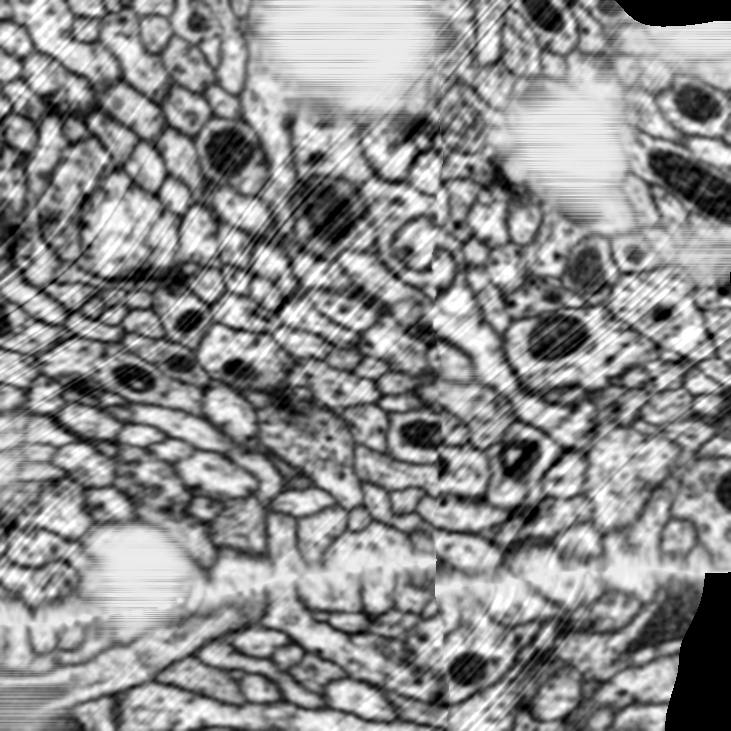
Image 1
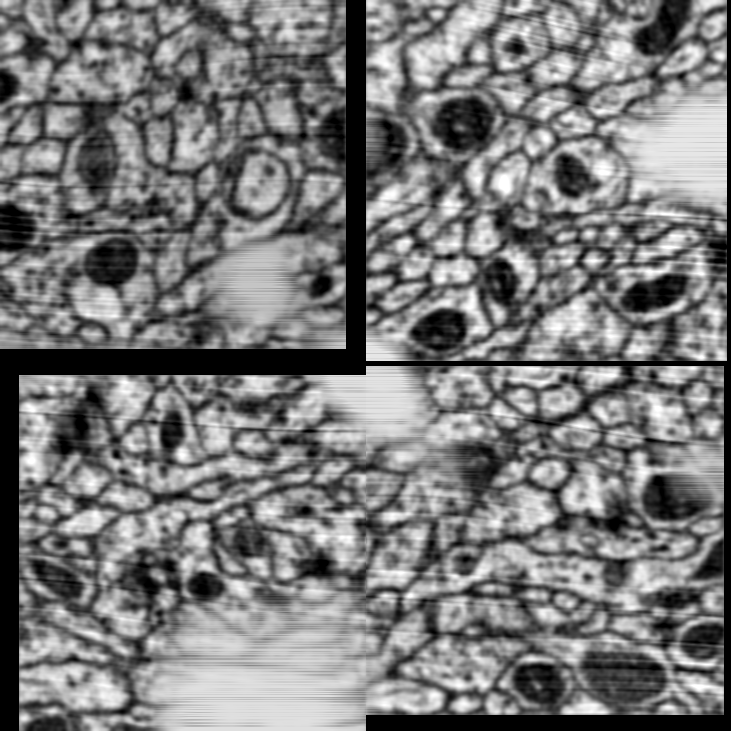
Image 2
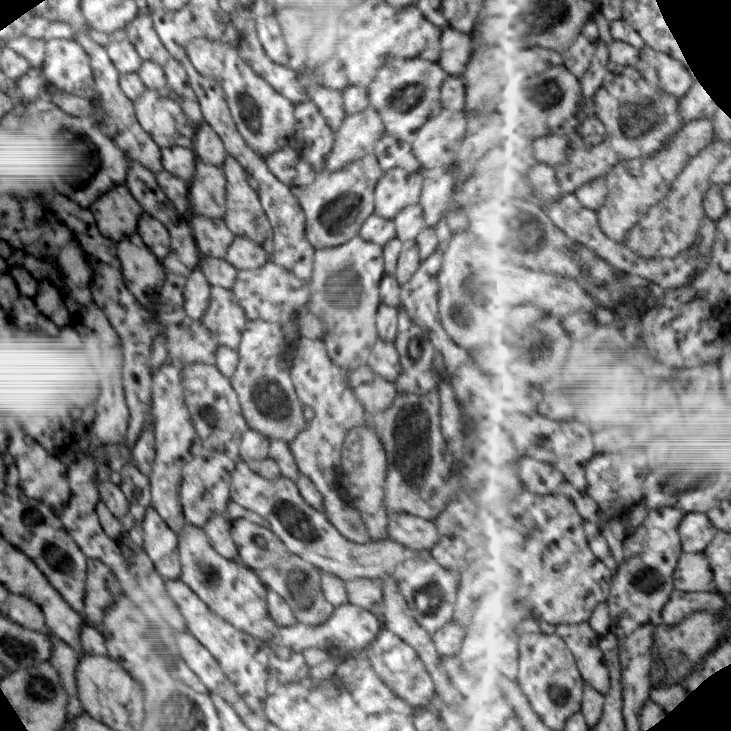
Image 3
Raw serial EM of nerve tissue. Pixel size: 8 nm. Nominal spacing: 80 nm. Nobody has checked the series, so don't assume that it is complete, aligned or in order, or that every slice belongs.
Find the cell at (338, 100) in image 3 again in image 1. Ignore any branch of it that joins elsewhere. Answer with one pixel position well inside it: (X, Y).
(144, 323)

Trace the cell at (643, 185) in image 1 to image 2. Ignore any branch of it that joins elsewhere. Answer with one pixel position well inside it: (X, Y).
(28, 130)

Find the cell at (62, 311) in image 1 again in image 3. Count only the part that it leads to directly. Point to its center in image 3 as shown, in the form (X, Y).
(271, 41)

